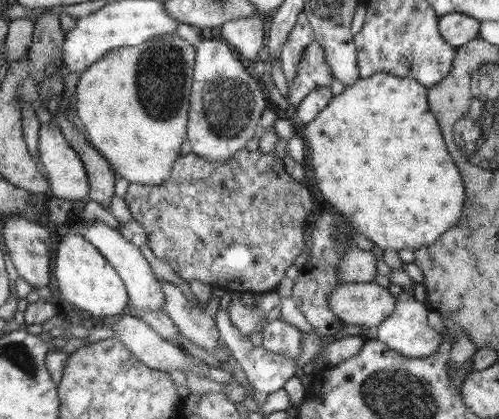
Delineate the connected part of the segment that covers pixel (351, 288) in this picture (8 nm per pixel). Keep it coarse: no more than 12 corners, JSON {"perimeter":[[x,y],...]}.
{"perimeter":[[375,281],[344,282],[327,304],[344,323],[372,329],[397,299]]}

